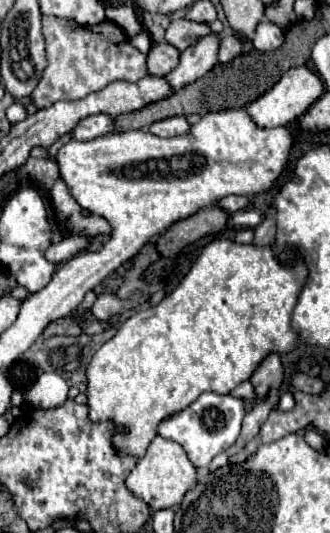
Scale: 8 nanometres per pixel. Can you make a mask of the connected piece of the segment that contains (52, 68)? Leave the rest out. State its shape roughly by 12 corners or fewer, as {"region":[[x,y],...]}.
{"region":[[45,16],[37,108],[149,74],[111,20]]}

